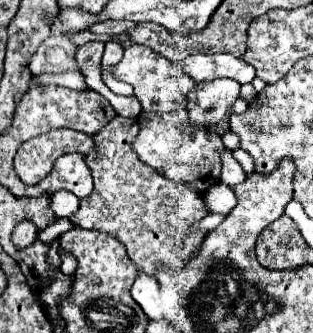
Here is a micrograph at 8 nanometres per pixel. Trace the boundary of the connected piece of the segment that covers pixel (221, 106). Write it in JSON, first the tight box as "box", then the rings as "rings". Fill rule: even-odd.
{"box":[189,79,239,125],"rings":[[[211,79],[197,83],[189,93],[189,117],[199,125],[221,121],[239,97],[239,83],[233,79]]]}

